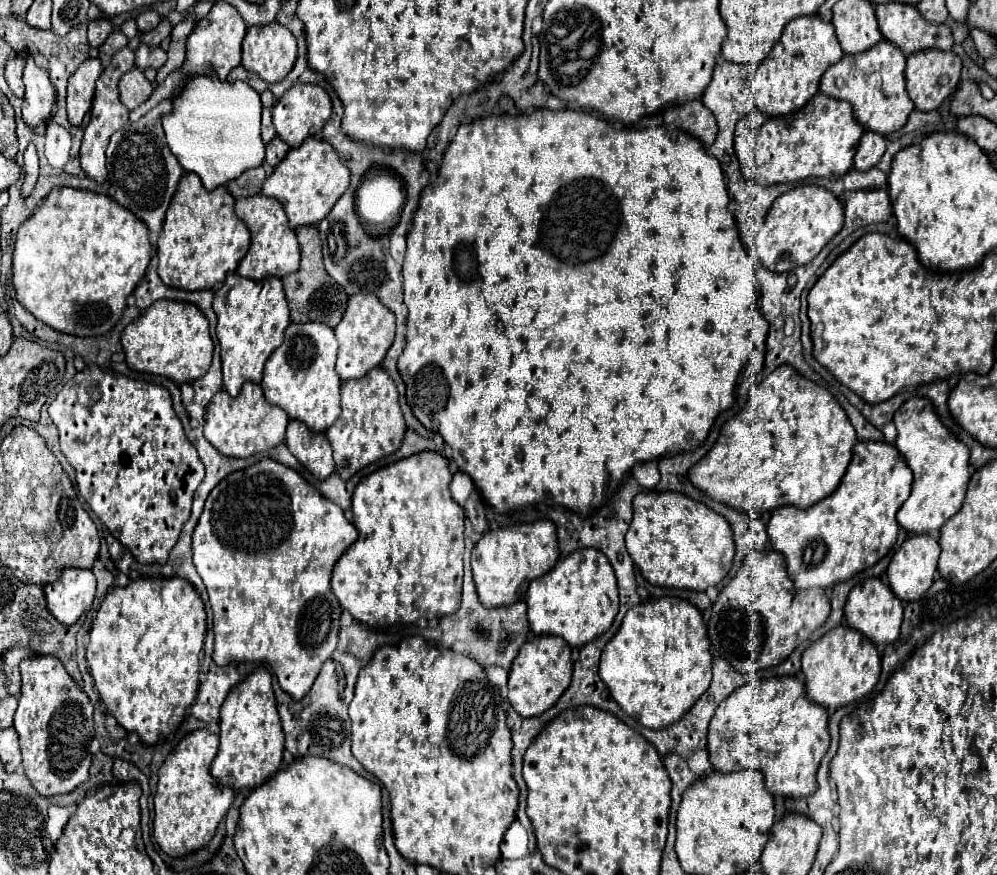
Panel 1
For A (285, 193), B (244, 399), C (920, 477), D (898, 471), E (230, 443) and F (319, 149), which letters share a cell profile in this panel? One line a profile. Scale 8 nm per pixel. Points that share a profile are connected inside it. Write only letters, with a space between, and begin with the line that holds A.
A F
B E
C
D

